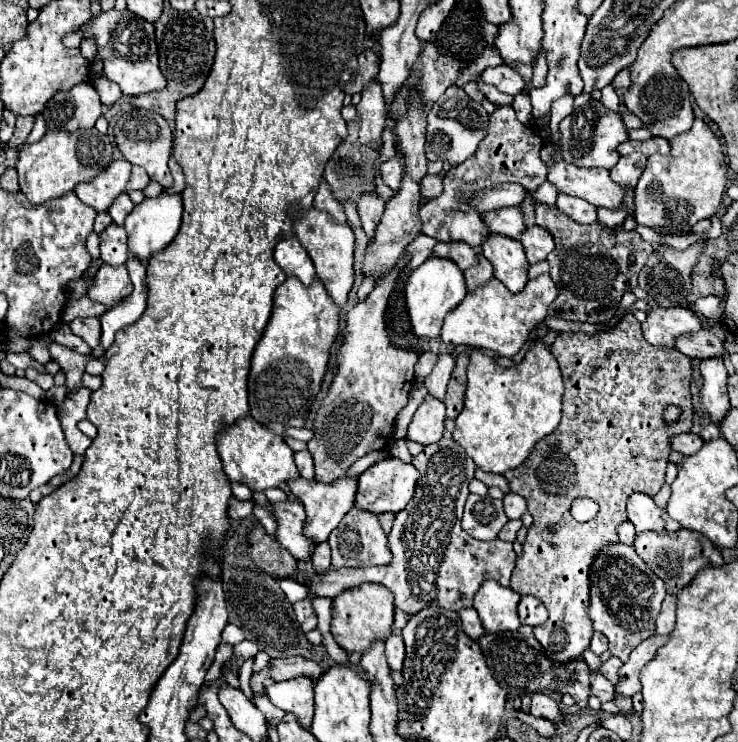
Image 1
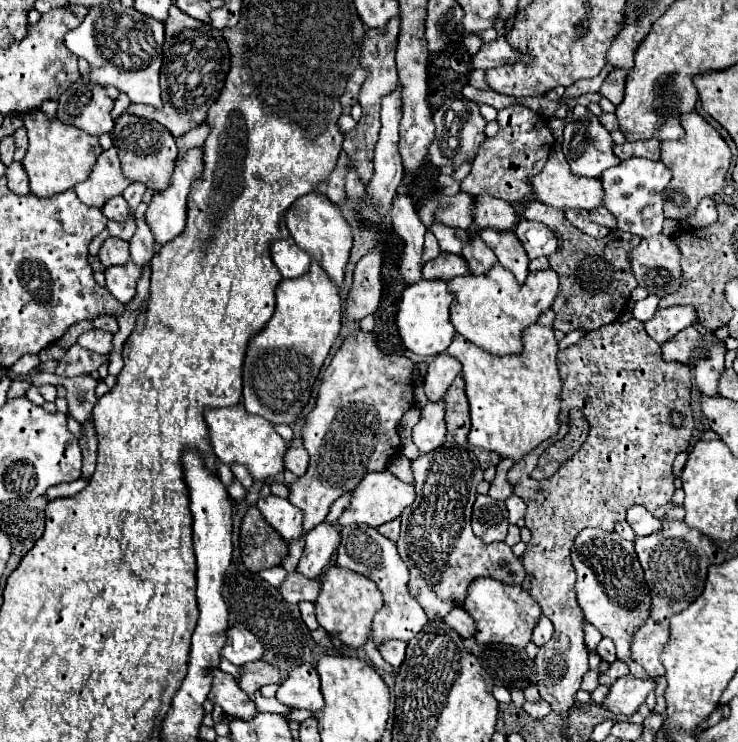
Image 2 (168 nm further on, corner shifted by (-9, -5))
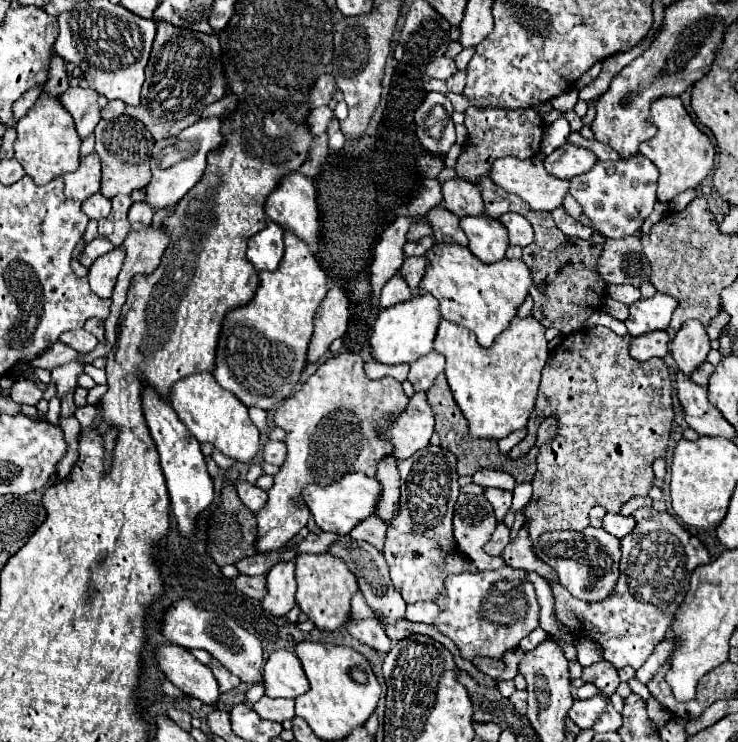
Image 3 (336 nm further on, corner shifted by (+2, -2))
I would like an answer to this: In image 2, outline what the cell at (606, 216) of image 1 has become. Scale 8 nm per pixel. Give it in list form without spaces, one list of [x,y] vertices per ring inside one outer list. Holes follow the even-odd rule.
[[[600,205],[600,207],[592,209],[592,211],[590,211],[590,219],[592,219],[594,223],[598,223],[598,225],[604,225],[604,227],[608,227],[608,229],[616,227],[616,223],[612,221],[612,213],[608,213],[608,211],[604,209],[604,205]]]

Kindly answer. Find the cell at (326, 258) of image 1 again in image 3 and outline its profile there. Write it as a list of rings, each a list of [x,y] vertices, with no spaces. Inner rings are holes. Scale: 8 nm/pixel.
[[[301,172],[289,174],[287,178],[283,178],[281,186],[269,194],[269,200],[265,202],[265,214],[279,224],[285,232],[295,234],[297,238],[305,240],[311,246],[319,244],[319,236],[321,236],[321,222],[319,222],[319,206],[317,206],[317,190],[313,186],[313,182],[309,178],[305,178]]]

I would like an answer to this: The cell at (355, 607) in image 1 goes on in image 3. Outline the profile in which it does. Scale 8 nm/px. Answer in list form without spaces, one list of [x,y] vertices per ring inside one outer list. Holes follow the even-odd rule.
[[[299,554],[297,556],[297,606],[309,620],[321,628],[335,632],[349,620],[351,598],[359,592],[355,574],[347,568],[347,564],[331,554]]]

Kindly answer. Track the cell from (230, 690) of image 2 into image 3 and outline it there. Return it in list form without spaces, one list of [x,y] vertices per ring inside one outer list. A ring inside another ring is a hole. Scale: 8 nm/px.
[[[175,644],[163,646],[157,652],[157,660],[165,676],[185,694],[199,698],[209,706],[219,700],[221,692],[217,680],[213,678],[213,672],[209,670],[209,666],[201,664],[189,650]]]

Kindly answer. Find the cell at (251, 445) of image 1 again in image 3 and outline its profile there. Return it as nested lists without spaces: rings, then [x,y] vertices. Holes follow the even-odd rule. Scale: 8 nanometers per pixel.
[[[191,374],[173,384],[171,406],[177,412],[179,420],[191,430],[199,444],[213,444],[215,450],[225,456],[249,464],[261,448],[261,432],[251,422],[247,408],[227,390],[223,390],[211,374]]]

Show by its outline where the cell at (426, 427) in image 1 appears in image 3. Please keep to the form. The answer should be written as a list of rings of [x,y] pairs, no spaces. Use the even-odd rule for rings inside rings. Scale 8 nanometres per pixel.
[[[415,392],[409,400],[405,412],[393,422],[389,430],[385,430],[385,438],[389,438],[395,446],[393,456],[397,460],[405,460],[417,450],[429,446],[429,438],[433,434],[433,412],[427,404],[425,392]]]

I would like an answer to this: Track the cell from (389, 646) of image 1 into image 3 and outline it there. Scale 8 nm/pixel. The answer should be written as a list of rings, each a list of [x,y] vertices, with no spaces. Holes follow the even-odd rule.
[[[369,618],[369,620],[363,620],[363,622],[357,622],[353,624],[351,620],[345,624],[345,628],[349,630],[349,634],[357,640],[361,640],[363,644],[367,644],[369,648],[377,650],[377,652],[383,652],[387,654],[391,650],[391,640],[389,636],[385,634],[385,628],[379,620],[375,618]]]

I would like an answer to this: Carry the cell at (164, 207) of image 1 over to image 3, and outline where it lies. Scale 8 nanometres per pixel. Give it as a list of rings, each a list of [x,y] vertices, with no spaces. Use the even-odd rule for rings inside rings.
[[[207,118],[199,120],[193,126],[185,128],[177,138],[165,138],[155,142],[153,154],[151,154],[151,182],[143,188],[145,190],[145,202],[155,210],[165,210],[167,206],[179,202],[199,180],[205,170],[205,158],[209,150],[217,148],[221,144],[221,118]]]

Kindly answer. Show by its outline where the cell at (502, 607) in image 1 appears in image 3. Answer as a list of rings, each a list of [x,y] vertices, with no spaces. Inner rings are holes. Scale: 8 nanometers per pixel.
[[[507,566],[493,572],[449,574],[445,578],[445,590],[435,600],[441,606],[435,626],[457,644],[465,660],[475,656],[501,658],[539,626],[539,604],[533,584],[525,582],[525,570]]]

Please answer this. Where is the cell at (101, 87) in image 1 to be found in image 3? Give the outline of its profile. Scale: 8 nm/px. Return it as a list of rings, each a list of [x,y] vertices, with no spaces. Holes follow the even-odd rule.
[[[109,100],[107,106],[101,110],[101,116],[103,116],[105,120],[115,120],[115,118],[119,118],[121,114],[125,114],[125,104],[123,104],[121,100]]]

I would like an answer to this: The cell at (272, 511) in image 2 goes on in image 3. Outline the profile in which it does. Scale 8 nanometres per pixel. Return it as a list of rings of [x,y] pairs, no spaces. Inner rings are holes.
[[[239,482],[237,484],[237,492],[239,492],[239,498],[243,500],[243,504],[255,512],[255,510],[261,510],[261,506],[265,506],[267,502],[267,492],[249,484],[249,482]]]

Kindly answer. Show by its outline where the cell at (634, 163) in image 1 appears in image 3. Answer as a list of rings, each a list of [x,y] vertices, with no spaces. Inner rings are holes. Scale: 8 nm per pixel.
[[[637,154],[633,158],[617,160],[617,162],[597,162],[589,172],[571,178],[569,192],[583,206],[583,212],[593,222],[593,228],[599,234],[603,234],[607,238],[625,238],[629,234],[635,234],[643,226],[645,218],[653,212],[653,206],[657,202],[657,198],[655,198],[657,178],[659,178],[659,170],[653,166],[653,162],[649,162],[643,154]]]

